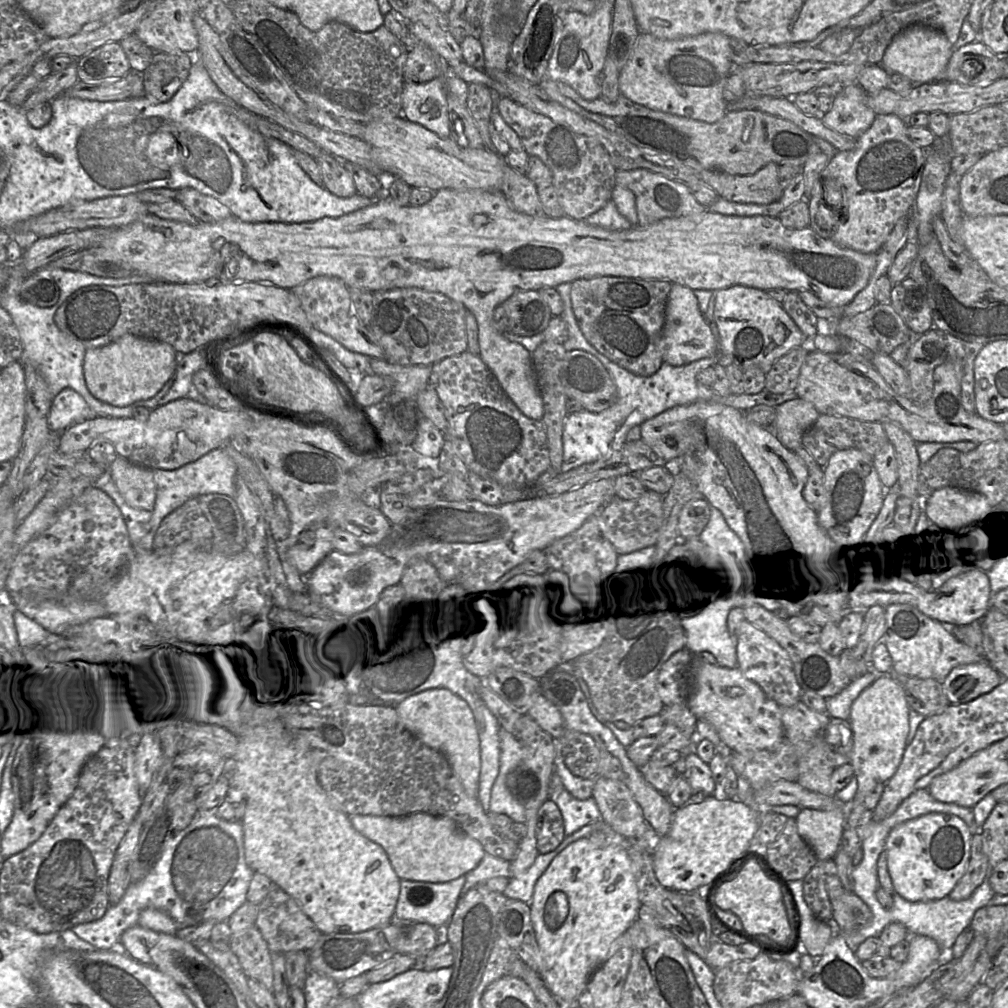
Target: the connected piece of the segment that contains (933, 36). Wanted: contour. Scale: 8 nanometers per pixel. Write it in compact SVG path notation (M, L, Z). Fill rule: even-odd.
M912 24L892 39L884 53L881 65L890 74L904 75L913 85L938 82L953 52L953 44L942 31L922 24Z

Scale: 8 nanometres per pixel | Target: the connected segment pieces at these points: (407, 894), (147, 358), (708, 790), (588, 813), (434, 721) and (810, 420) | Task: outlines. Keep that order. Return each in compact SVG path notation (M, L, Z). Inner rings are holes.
M466 875L442 883L400 880L400 892L394 912L394 921L400 923L427 923L442 930L451 920L462 896Z
M126 334L106 346L86 349L83 372L87 388L95 398L121 407L155 396L169 379L174 378L176 367L177 352L169 344Z
M684 752L681 759L673 766L677 768L677 774L683 774L686 777L693 794L709 797L717 791L718 783L713 778L708 764L694 752Z
M563 790L554 802L561 810L565 835L570 836L582 827L601 820L601 812L593 797L579 800Z
M429 688L414 693L396 705L403 725L425 745L443 753L466 792L478 798L481 754L478 728L468 704L445 688Z
M802 398L788 400L775 407L773 432L788 449L802 447L804 433L814 424L820 413L814 405Z

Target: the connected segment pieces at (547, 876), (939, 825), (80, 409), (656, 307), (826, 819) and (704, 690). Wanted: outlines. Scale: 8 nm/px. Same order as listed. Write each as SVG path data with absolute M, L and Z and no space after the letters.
M590 837L569 844L551 862L535 884L529 903L536 940L541 952L540 976L565 1006L574 1006L591 975L608 959L613 943L635 922L640 899L631 860L624 844L596 846Z
M932 812L896 825L886 838L887 866L895 891L911 902L941 899L964 874L972 833L958 816Z
M65 388L52 399L48 426L53 434L58 435L70 426L94 416L93 414L76 391Z
M600 276L582 278L571 283L573 313L587 341L615 364L639 376L653 375L664 362L660 351L660 338L665 323L665 309L671 289L664 279Z
M802 808L795 821L799 835L812 848L817 860L834 858L844 827L841 809Z
M693 654L687 706L698 719L710 723L720 740L732 750L773 749L783 740L782 707L768 698L758 684L747 679L738 667L711 664Z

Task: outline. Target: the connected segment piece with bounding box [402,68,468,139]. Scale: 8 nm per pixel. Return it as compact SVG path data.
M448 68L447 76L436 77L433 80L425 83L404 82L402 91L402 116L410 122L419 124L427 130L435 133L439 138L450 138L450 122L448 114L447 96L451 93L455 95L461 103L466 104L468 96L468 83L463 79L457 77Z

